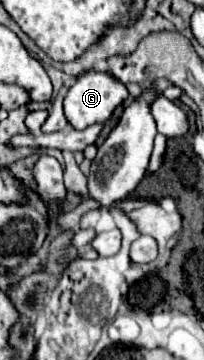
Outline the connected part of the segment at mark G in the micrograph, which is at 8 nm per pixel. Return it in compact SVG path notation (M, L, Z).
M86 72L70 86L64 98L64 114L68 122L84 130L92 124L104 124L114 108L128 98L128 90L108 72Z

